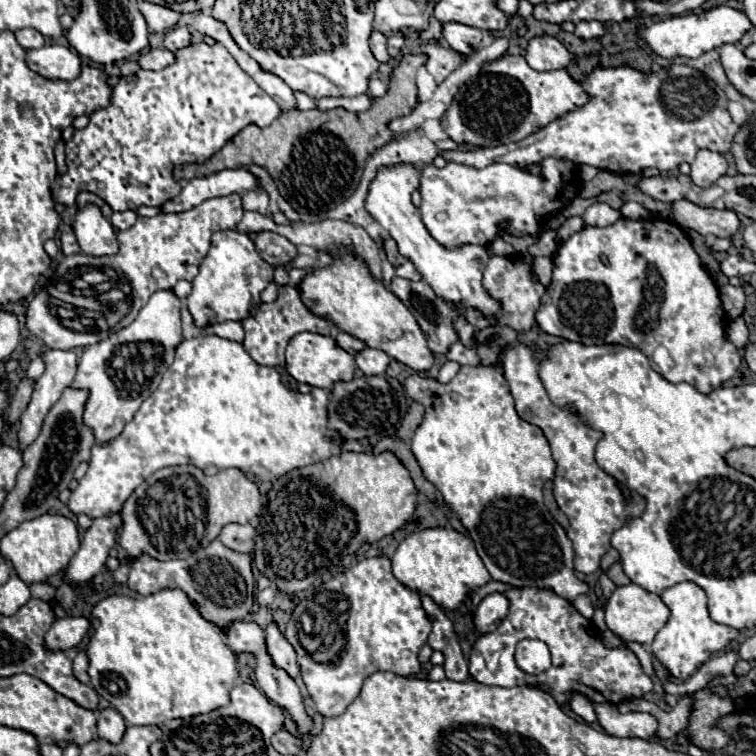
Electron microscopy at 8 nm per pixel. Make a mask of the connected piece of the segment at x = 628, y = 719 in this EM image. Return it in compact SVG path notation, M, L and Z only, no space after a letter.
M613 703L595 705L601 727L615 737L639 737L651 739L657 731L657 719L649 713L619 713Z

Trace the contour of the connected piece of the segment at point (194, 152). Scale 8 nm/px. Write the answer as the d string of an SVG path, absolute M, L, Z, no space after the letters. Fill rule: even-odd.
M207 43L183 47L177 51L177 61L173 65L161 71L141 69L135 75L119 79L111 91L111 103L91 113L89 125L75 131L67 141L67 171L57 175L53 181L53 199L65 207L73 207L79 191L91 191L107 201L113 211L137 209L141 205L163 205L181 191L179 181L173 179L175 165L203 163L249 123L267 127L279 117L279 113L279 105L261 91L261 87L257 87L241 67L237 67L237 61L229 51L225 51L225 47L221 47L221 43L215 43L213 47Z

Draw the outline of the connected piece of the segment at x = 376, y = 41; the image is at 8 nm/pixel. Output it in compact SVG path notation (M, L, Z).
M373 31L373 33L371 33L371 37L369 37L369 47L371 47L375 59L381 61L381 63L387 63L387 61L391 59L389 53L387 53L385 43L387 43L387 39L385 39L383 33L379 33L379 31Z

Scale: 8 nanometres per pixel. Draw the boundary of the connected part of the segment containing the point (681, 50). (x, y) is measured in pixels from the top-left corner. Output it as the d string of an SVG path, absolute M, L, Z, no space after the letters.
M719 5L719 7L703 11L699 15L689 13L689 15L683 15L683 17L677 15L677 17L667 17L663 21L657 21L651 27L647 27L645 31L641 31L639 39L645 41L651 51L655 51L657 55L667 57L667 59L677 57L677 55L701 57L703 53L707 53L711 49L717 49L725 43L739 43L739 39L751 27L753 25L751 25L749 17L743 11L737 11L737 9L727 7L727 5Z

